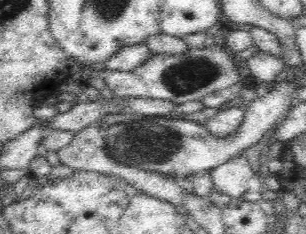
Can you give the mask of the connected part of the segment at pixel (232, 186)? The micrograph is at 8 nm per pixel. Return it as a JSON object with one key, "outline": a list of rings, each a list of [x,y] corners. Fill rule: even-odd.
{"outline":[[[246,158],[229,159],[211,172],[216,191],[232,198],[240,198],[247,192],[247,183],[249,179],[253,179],[253,171]]]}

